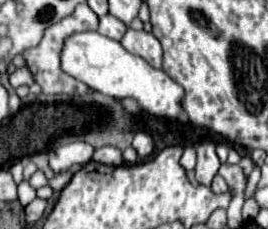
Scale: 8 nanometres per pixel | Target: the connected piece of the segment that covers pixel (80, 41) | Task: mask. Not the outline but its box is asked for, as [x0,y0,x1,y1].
[62,32,184,120]

